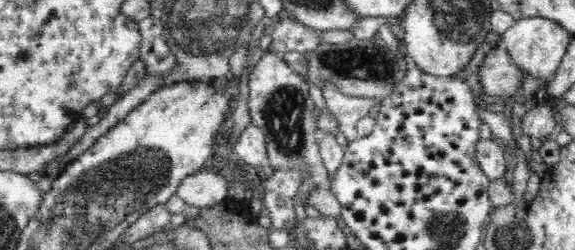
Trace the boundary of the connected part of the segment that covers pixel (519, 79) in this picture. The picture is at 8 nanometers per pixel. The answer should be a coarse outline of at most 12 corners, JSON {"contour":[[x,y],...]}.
{"contour":[[505,46],[486,54],[478,77],[489,96],[513,98],[529,78]]}

